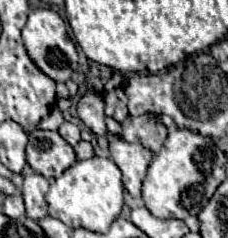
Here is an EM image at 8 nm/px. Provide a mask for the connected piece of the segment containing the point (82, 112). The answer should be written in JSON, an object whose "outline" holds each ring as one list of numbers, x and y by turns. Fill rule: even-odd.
{"outline":[[86,91,78,105,76,105,78,117,82,123,94,133,94,135,106,135,106,123,104,123,104,97,98,91]]}

